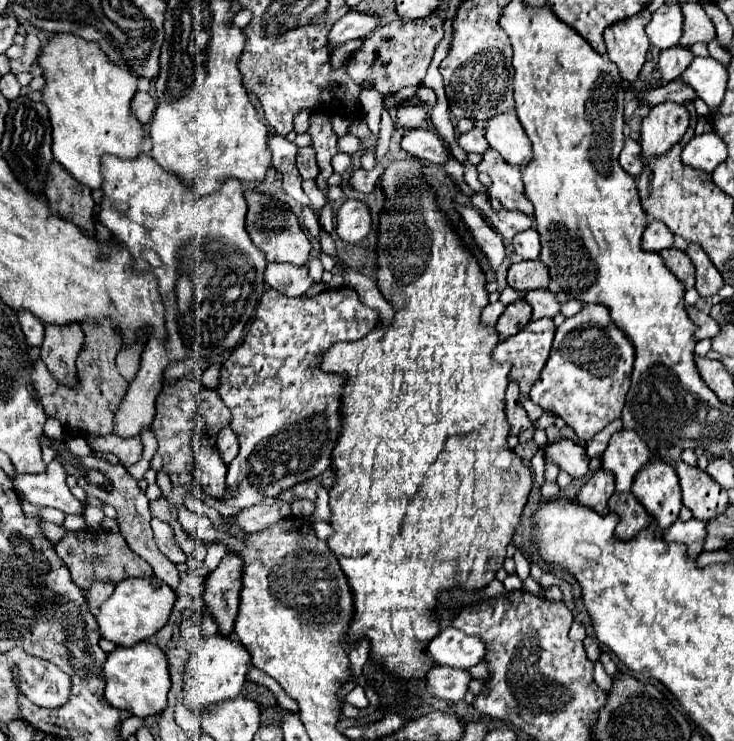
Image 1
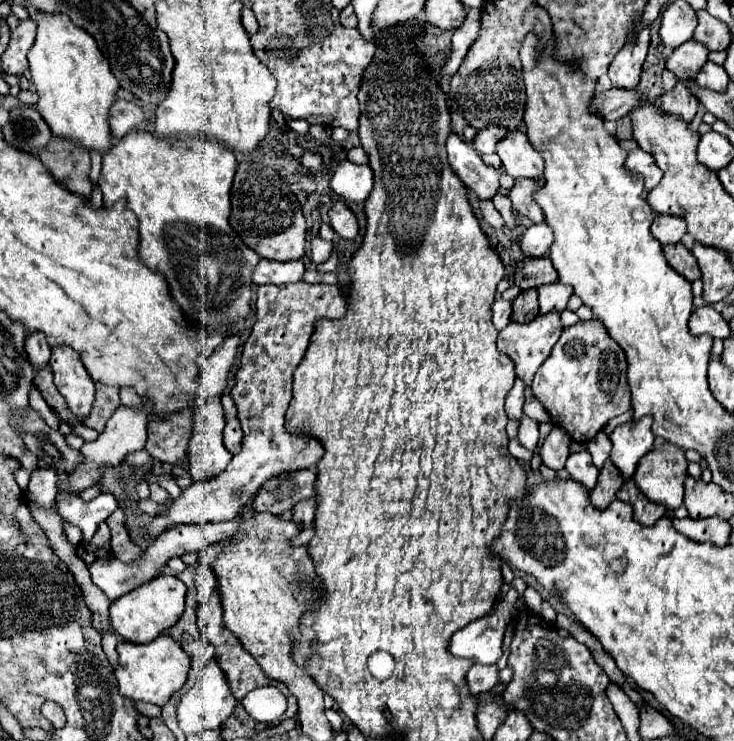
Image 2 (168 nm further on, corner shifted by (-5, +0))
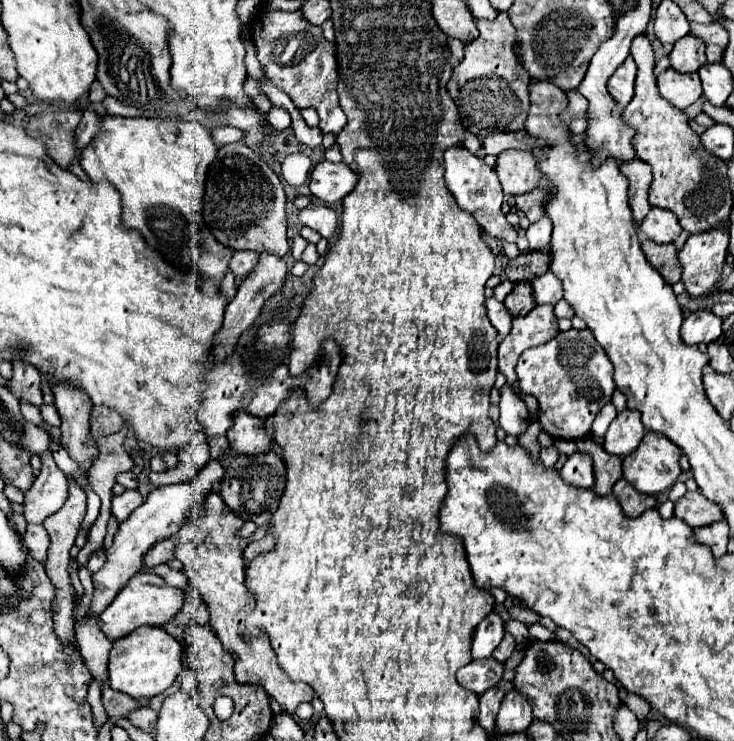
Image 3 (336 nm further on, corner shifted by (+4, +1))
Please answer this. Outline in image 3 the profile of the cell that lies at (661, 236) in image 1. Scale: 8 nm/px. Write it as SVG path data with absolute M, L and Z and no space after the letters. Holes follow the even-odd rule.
M651 207L649 215L645 217L639 229L655 243L673 243L681 233L681 225L677 217L671 211L659 207Z

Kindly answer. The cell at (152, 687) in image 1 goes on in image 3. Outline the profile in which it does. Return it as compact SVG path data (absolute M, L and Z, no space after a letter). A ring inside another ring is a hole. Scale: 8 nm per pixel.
M139 627L135 633L113 643L109 657L109 685L131 697L155 697L169 689L181 671L181 645L161 627Z

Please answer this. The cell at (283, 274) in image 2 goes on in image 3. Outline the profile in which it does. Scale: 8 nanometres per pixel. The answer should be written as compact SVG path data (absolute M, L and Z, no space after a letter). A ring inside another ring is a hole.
M235 251L229 261L229 267L235 273L235 277L247 277L247 273L251 273L257 257L259 255L255 251Z

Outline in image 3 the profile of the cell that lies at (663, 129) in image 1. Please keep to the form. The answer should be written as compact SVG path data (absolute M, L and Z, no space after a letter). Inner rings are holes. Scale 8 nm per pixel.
M669 67L657 77L657 85L661 95L679 109L687 109L701 97L701 81L697 73L679 73Z

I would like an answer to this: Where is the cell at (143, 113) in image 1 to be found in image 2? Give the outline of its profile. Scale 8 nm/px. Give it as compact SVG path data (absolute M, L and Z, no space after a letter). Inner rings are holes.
M118 100L116 106L112 106L110 114L110 126L112 126L112 136L122 138L130 130L138 128L144 122L144 112L138 104L128 102L128 100Z

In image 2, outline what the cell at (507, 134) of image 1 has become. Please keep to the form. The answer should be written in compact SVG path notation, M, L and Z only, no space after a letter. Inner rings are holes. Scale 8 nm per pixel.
M512 130L498 142L496 154L502 160L502 166L512 178L540 178L542 176L542 156L528 140L526 132Z

